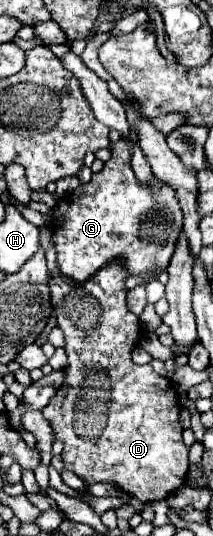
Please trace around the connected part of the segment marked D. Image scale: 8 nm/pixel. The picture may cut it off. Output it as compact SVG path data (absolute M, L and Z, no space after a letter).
M112 262L106 268L98 270L90 280L86 280L84 284L76 284L72 280L68 280L62 274L54 274L50 278L50 292L52 292L52 306L54 306L54 314L58 318L58 328L62 328L64 336L66 336L66 354L68 354L68 368L66 372L66 382L62 388L58 388L58 394L50 400L50 404L42 410L44 418L50 422L54 436L60 438L64 442L64 450L62 450L62 460L64 466L68 470L72 470L78 478L82 478L86 482L86 486L92 486L96 482L108 482L118 486L120 490L124 490L126 494L142 500L142 502L154 502L154 500L164 500L166 496L170 496L174 490L182 488L186 482L186 474L188 474L188 446L184 446L182 442L182 426L178 422L178 412L180 412L180 402L178 402L178 392L176 388L170 384L168 378L160 376L158 372L154 372L152 366L138 366L132 362L132 348L140 342L142 334L140 334L140 320L128 312L126 308L126 288L124 288L124 280L128 278L126 270L122 268L120 262Z

